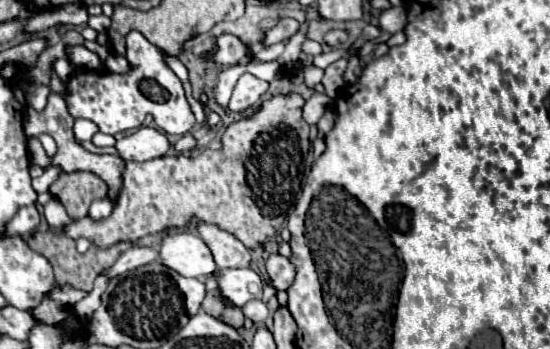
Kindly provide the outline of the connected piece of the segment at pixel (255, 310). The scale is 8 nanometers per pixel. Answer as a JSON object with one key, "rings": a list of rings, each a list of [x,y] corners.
{"rings":[[[252,300],[242,308],[244,316],[248,316],[254,324],[262,324],[268,318],[268,308],[262,300]]]}

